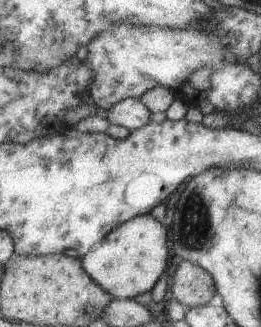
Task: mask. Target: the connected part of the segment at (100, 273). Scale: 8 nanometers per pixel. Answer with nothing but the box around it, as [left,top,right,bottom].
[81,214,172,299]

